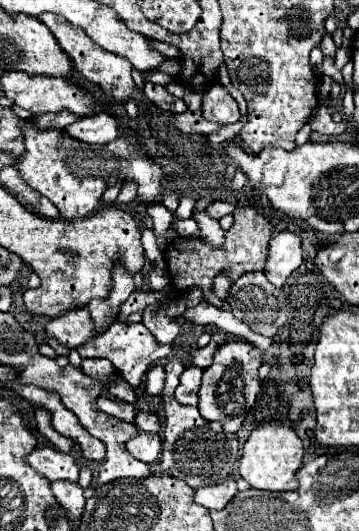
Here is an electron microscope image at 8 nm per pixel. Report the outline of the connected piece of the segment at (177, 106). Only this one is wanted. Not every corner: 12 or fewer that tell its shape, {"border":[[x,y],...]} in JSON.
{"border":[[145,83],[145,95],[163,111],[185,113],[183,99]]}

